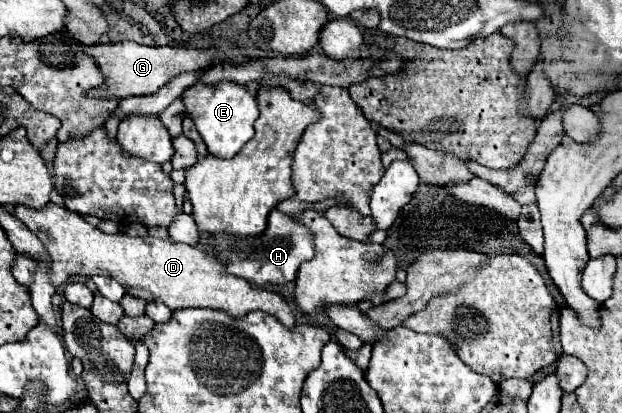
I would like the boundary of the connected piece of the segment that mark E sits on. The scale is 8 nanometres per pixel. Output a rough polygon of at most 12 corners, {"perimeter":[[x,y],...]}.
{"perimeter":[[197,82],[183,104],[209,154],[233,158],[253,138],[255,94]]}

